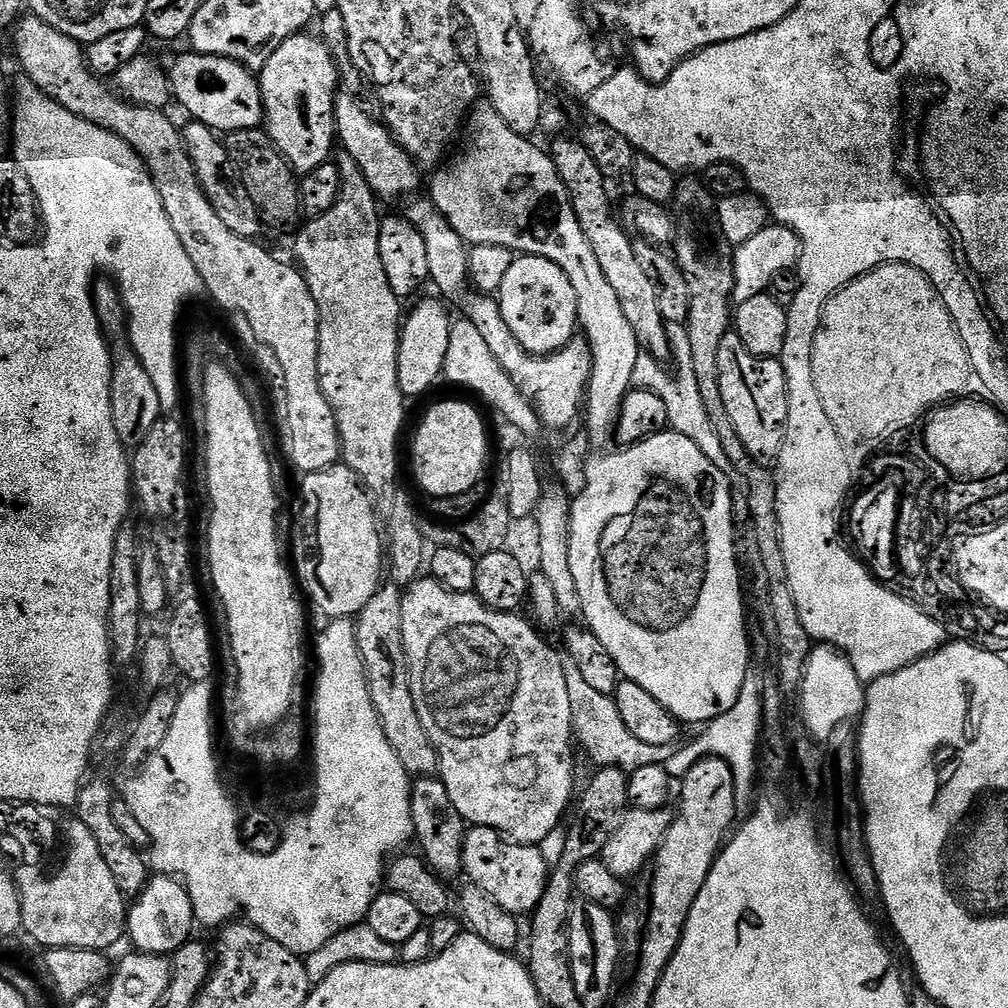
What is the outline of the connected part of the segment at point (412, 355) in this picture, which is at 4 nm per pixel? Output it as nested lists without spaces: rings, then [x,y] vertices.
[[[424,300],[409,316],[407,313],[400,329],[398,386],[408,398],[430,391],[436,383],[441,383],[444,374],[446,349],[450,346],[450,330],[454,320],[448,317],[447,310],[443,308],[445,305],[436,300]]]

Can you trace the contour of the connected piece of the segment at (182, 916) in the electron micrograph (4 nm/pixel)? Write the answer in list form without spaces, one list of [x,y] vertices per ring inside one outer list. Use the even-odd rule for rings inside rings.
[[[153,875],[140,895],[131,901],[128,910],[126,936],[133,940],[141,952],[171,954],[176,952],[193,935],[192,924],[196,915],[190,902],[190,894],[179,880],[171,876]]]

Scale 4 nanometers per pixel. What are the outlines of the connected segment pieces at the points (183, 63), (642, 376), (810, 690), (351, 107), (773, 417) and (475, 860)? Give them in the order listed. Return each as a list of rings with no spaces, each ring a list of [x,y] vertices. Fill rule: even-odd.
[[[185,50],[173,62],[172,68],[170,64],[167,74],[175,103],[180,103],[195,123],[204,124],[217,134],[256,130],[265,123],[257,73],[237,60]]]
[[[674,323],[670,326],[671,335],[674,337],[673,353],[680,356],[680,366],[684,369],[684,380],[676,380],[672,375],[668,374],[661,361],[656,360],[648,353],[642,352],[636,361],[634,369],[632,385],[635,388],[649,389],[652,393],[658,394],[660,398],[666,402],[667,418],[669,427],[676,433],[682,434],[689,438],[699,447],[702,454],[709,458],[710,462],[723,472],[733,473],[733,466],[730,463],[730,458],[722,447],[722,442],[718,439],[718,434],[710,416],[706,412],[706,406],[703,405],[701,390],[698,388],[697,374],[694,373],[693,355],[690,351],[689,334],[687,327],[680,323]]]
[[[817,643],[806,662],[804,677],[798,689],[800,695],[800,716],[806,727],[812,731],[811,739],[816,742],[828,740],[836,728],[843,724],[859,721],[864,714],[865,684],[854,674],[854,666],[842,655],[840,649],[831,644]]]
[[[337,95],[336,135],[339,147],[344,147],[341,149],[358,162],[368,185],[381,201],[392,200],[395,196],[411,197],[411,192],[420,184],[421,169],[387,127],[377,117],[376,120],[354,97]]]
[[[726,335],[718,350],[718,382],[722,402],[726,402],[726,414],[730,414],[742,446],[758,461],[775,461],[782,450],[788,425],[788,387],[779,359],[750,354],[736,335]]]
[[[472,826],[467,829],[467,836],[464,840],[463,875],[468,875],[467,879],[471,883],[486,890],[486,894],[490,894],[490,898],[494,898],[494,902],[498,902],[498,906],[502,906],[507,912],[531,914],[542,898],[542,890],[546,890],[549,871],[550,865],[542,858],[539,847],[531,844],[517,844],[501,836],[492,828]]]

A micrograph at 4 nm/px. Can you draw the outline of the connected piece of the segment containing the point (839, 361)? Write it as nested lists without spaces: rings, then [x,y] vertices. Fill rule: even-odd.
[[[895,262],[880,264],[874,270],[862,274],[857,280],[850,281],[847,286],[838,290],[825,302],[820,313],[818,334],[814,338],[814,346],[812,347],[812,373],[814,374],[814,386],[818,390],[818,398],[822,398],[823,410],[826,412],[826,416],[830,418],[836,433],[845,441],[856,440],[856,444],[860,446],[870,438],[880,436],[886,428],[914,418],[930,402],[938,400],[942,396],[960,392],[966,386],[966,382],[972,382],[974,378],[978,378],[978,374],[970,362],[970,354],[958,334],[956,324],[950,318],[938,290],[930,282],[930,278],[926,278],[926,274],[922,274],[920,268]]]

